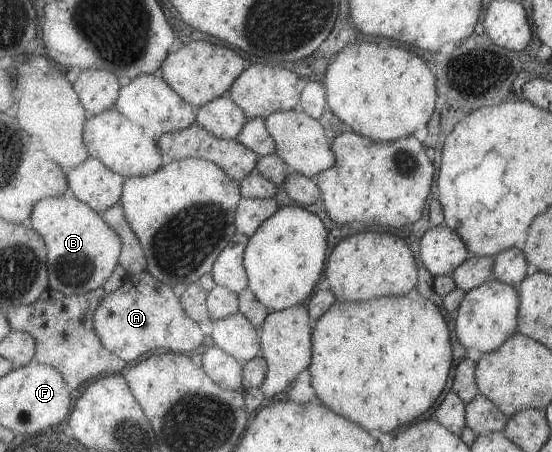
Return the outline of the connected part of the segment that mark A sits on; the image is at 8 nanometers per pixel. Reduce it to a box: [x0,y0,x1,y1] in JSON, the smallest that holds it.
[94,271,206,361]

